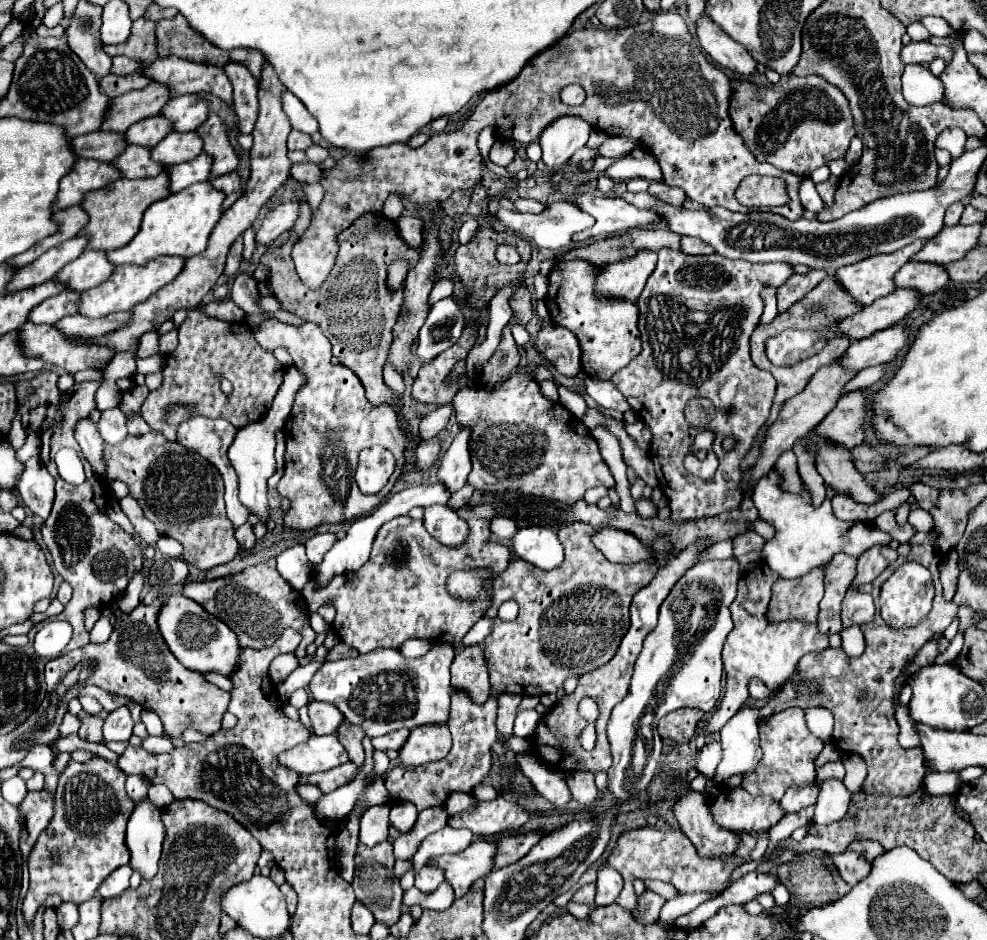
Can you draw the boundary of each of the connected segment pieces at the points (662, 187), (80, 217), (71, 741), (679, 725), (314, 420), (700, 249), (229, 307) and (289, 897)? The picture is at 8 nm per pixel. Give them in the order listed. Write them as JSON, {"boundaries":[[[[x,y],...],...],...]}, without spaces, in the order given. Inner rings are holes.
{"boundaries":[[[[650,182],[650,188],[648,188],[654,196],[658,196],[660,200],[664,200],[664,202],[668,202],[668,204],[674,204],[674,206],[684,206],[684,200],[686,200],[686,194],[684,194],[684,190],[680,190],[680,188],[672,188],[672,186],[668,186],[668,184],[664,184],[664,182]]],[[[72,206],[72,208],[64,208],[60,212],[54,214],[54,220],[58,222],[58,232],[54,232],[52,236],[40,240],[36,246],[32,246],[30,250],[26,250],[24,254],[8,260],[6,264],[12,264],[12,266],[24,266],[24,264],[30,264],[34,262],[40,254],[44,254],[46,250],[50,250],[52,246],[76,236],[88,222],[88,214],[82,210],[82,206]]],[[[78,733],[71,734],[64,738],[58,738],[58,740],[55,740],[49,746],[52,750],[59,752],[72,752],[78,749],[96,752],[96,754],[100,754],[102,758],[106,758],[108,762],[112,762],[112,764],[116,764],[116,760],[118,760],[118,754],[114,754],[112,750],[108,750],[104,744],[81,740]]],[[[678,708],[674,712],[668,712],[660,720],[658,732],[662,738],[672,738],[676,742],[690,742],[704,716],[706,714],[696,708]]],[[[272,318],[254,326],[252,334],[264,350],[272,352],[278,346],[286,348],[293,364],[302,366],[300,370],[308,374],[308,386],[300,390],[292,414],[284,422],[286,468],[278,482],[278,492],[290,500],[290,508],[284,516],[286,528],[310,530],[322,524],[348,522],[370,514],[390,494],[400,476],[400,466],[404,466],[408,438],[400,430],[396,412],[390,406],[372,406],[366,400],[364,386],[356,374],[346,366],[334,366],[330,362],[330,342],[316,324],[306,322],[302,326],[292,326]],[[374,444],[380,444],[394,454],[396,470],[378,494],[364,494],[360,492],[354,474],[358,468],[358,454]]],[[[682,238],[682,252],[686,254],[694,254],[694,256],[706,256],[706,254],[712,254],[712,246],[702,242],[702,240],[696,240],[696,238]]],[[[212,300],[212,302],[208,302],[208,304],[204,304],[204,308],[202,308],[202,312],[204,314],[208,314],[208,316],[214,316],[214,318],[220,318],[220,320],[226,320],[226,322],[238,322],[238,320],[242,320],[244,316],[246,316],[246,312],[242,310],[242,308],[238,308],[232,300],[220,300],[220,302],[216,302],[216,300]]],[[[286,882],[286,884],[282,884],[282,886],[280,886],[280,890],[284,892],[284,896],[286,898],[287,903],[287,909],[290,916],[292,917],[296,911],[298,903],[297,894],[296,892],[294,892],[294,890],[292,890],[292,886],[288,886],[288,882]]]]}

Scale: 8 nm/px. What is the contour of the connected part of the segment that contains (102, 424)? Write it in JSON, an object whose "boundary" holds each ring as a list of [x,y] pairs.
{"boundary":[[[110,408],[102,412],[102,418],[98,420],[98,432],[102,440],[110,446],[116,446],[122,442],[122,438],[128,436],[126,430],[126,416],[120,408]]]}

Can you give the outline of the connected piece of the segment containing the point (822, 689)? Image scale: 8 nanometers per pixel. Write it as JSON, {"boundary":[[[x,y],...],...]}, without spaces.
{"boundary":[[[936,584],[936,596],[934,596],[934,606],[932,612],[928,614],[928,618],[924,622],[920,622],[920,626],[912,626],[908,630],[892,630],[880,616],[874,616],[872,622],[862,624],[862,634],[866,638],[866,650],[856,656],[850,658],[842,648],[826,648],[820,652],[810,652],[798,662],[798,672],[794,674],[792,682],[784,682],[770,698],[768,702],[758,710],[758,722],[764,722],[766,718],[788,710],[788,708],[812,708],[812,706],[820,706],[820,708],[828,708],[834,718],[836,718],[836,726],[834,726],[834,734],[832,740],[836,742],[836,746],[842,752],[848,754],[860,754],[866,764],[868,764],[868,776],[864,780],[862,790],[866,794],[892,794],[892,796],[908,796],[912,792],[916,792],[922,784],[924,778],[924,752],[920,750],[904,750],[898,744],[898,722],[894,718],[894,692],[896,692],[896,678],[904,672],[906,664],[910,664],[918,650],[936,634],[936,632],[944,632],[948,628],[948,624],[952,622],[952,618],[956,616],[958,606],[956,604],[948,604],[942,596],[942,586]]]}

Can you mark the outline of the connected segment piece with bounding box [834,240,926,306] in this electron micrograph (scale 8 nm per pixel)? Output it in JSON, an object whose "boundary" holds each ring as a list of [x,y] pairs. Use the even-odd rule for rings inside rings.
{"boundary":[[[926,240],[908,244],[892,254],[864,258],[856,264],[838,268],[834,276],[856,304],[866,306],[868,302],[874,302],[876,298],[882,298],[896,288],[892,282],[894,274],[910,260],[912,254],[916,254],[916,250],[920,250],[920,246],[924,246],[924,242]]]}

